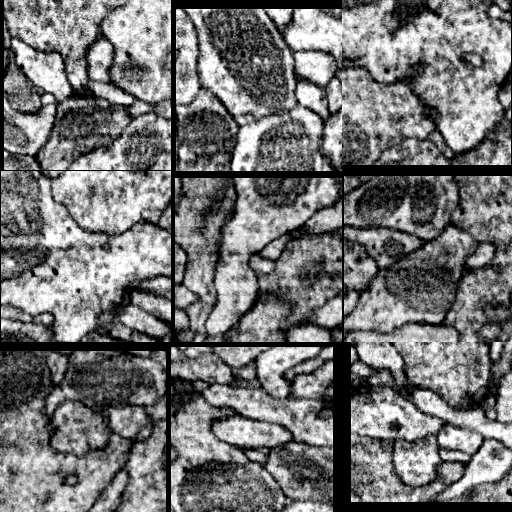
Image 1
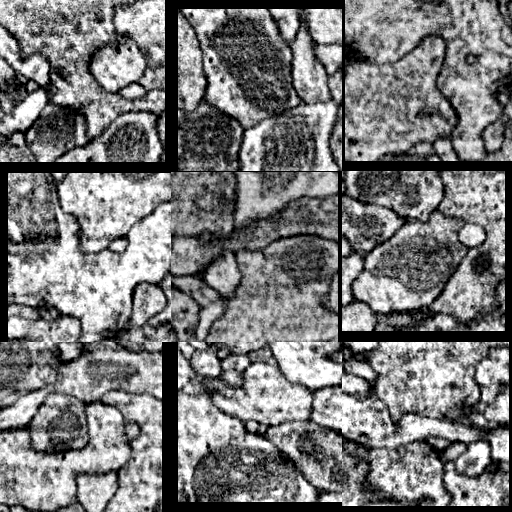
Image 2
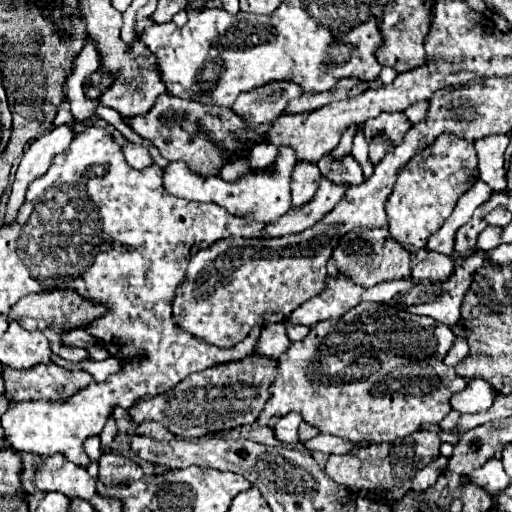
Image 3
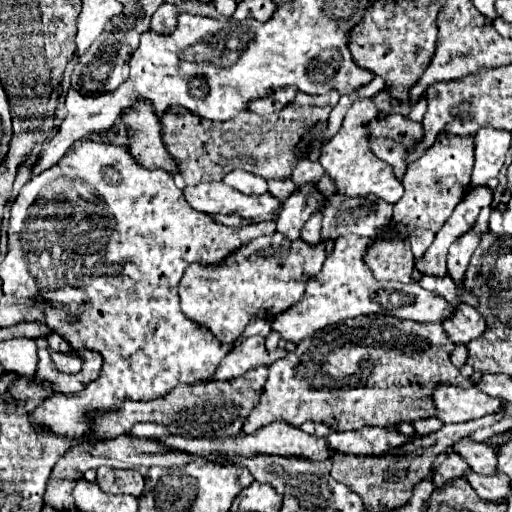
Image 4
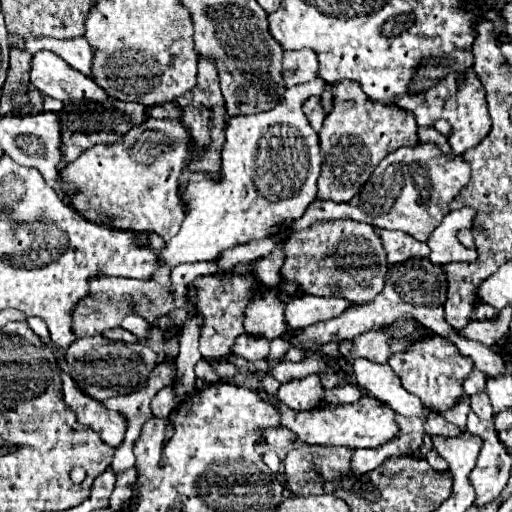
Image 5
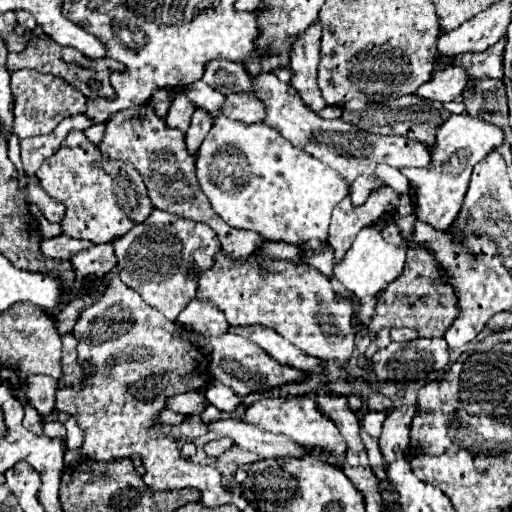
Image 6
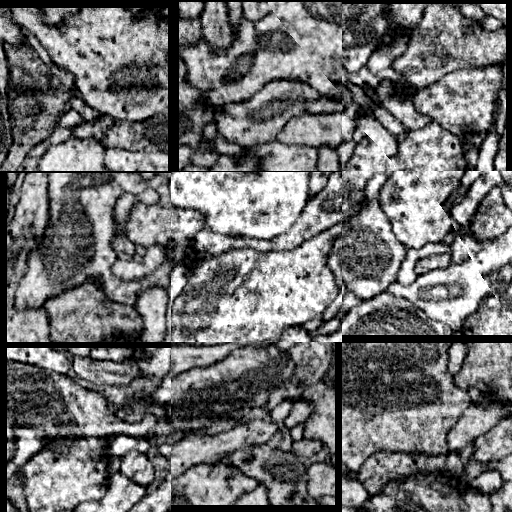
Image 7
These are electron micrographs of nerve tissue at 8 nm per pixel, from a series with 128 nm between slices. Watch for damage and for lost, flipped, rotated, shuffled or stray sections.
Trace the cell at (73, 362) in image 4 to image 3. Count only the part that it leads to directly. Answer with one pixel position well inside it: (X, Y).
(73, 355)

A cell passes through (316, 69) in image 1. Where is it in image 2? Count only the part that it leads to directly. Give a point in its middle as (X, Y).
(335, 57)

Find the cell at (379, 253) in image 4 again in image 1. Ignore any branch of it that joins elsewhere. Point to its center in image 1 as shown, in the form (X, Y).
(310, 270)

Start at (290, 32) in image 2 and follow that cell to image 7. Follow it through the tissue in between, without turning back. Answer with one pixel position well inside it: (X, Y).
(254, 10)

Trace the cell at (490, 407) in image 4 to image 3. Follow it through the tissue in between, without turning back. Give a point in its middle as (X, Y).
(479, 396)

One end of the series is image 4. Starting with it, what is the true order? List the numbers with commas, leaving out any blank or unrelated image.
4, 3, 7, 6, 5, 1, 2

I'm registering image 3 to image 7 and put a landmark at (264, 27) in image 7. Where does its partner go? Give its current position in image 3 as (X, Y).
(250, 17)

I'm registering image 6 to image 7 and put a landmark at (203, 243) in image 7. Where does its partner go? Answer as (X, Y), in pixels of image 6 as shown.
(314, 234)

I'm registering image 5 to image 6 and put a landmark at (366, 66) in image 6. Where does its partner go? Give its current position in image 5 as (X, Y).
(145, 66)

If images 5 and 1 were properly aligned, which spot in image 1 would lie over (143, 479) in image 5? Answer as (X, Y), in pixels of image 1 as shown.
(137, 488)

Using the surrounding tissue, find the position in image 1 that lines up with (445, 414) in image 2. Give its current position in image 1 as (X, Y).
(458, 411)

